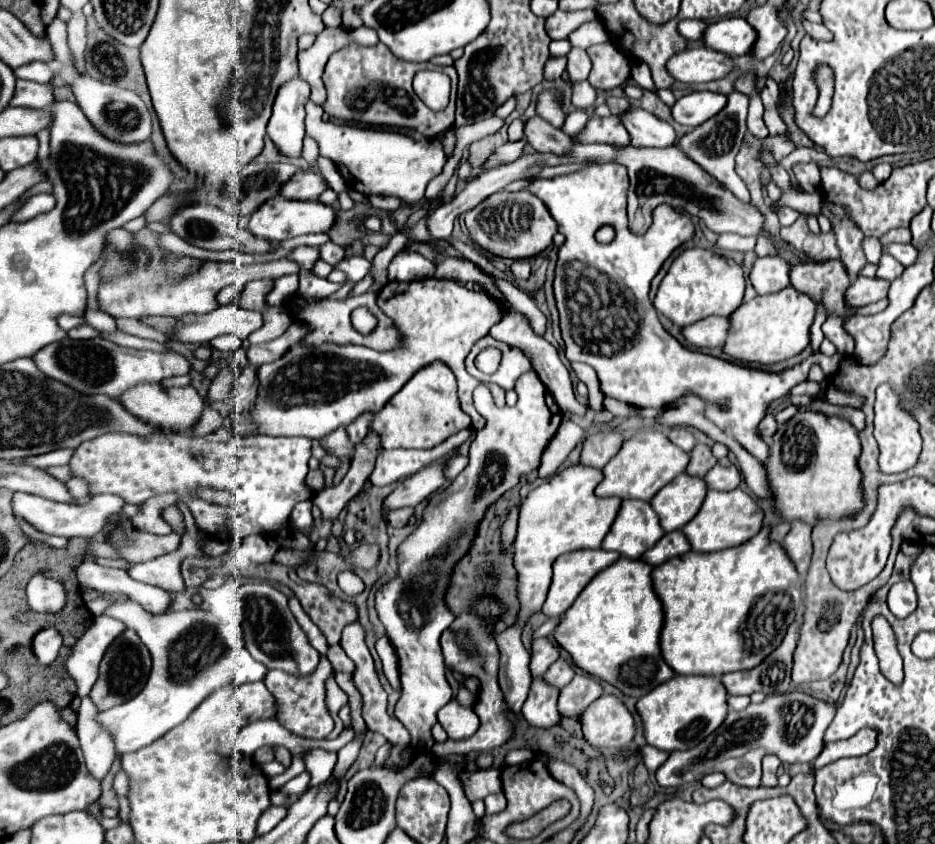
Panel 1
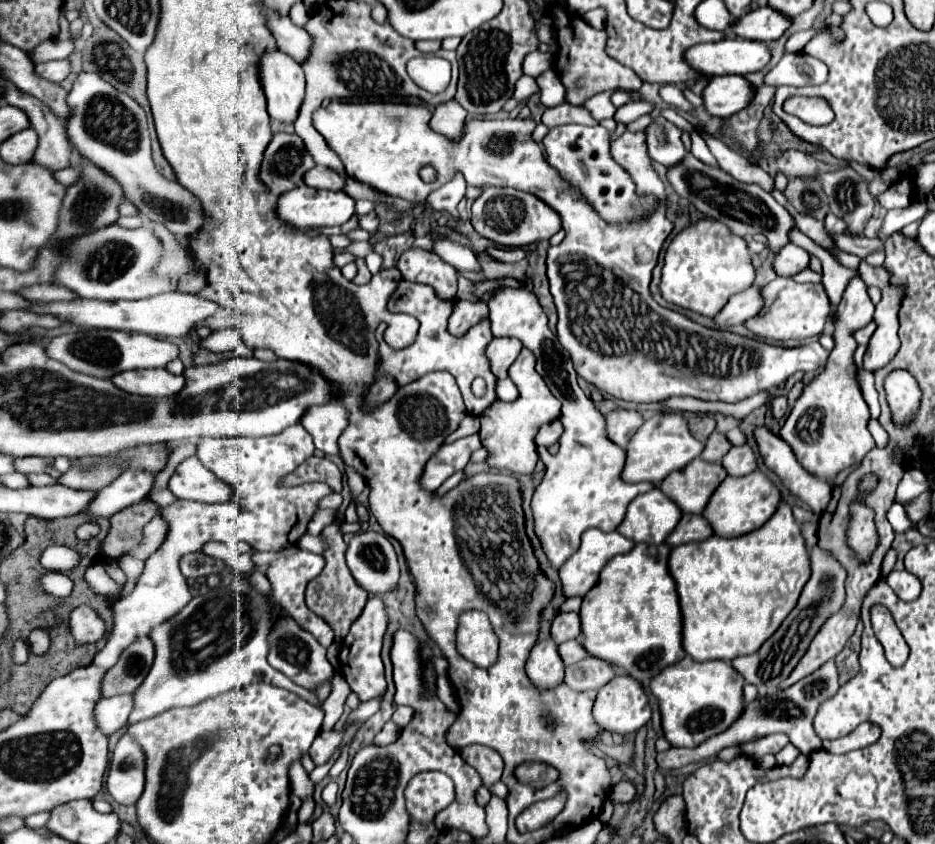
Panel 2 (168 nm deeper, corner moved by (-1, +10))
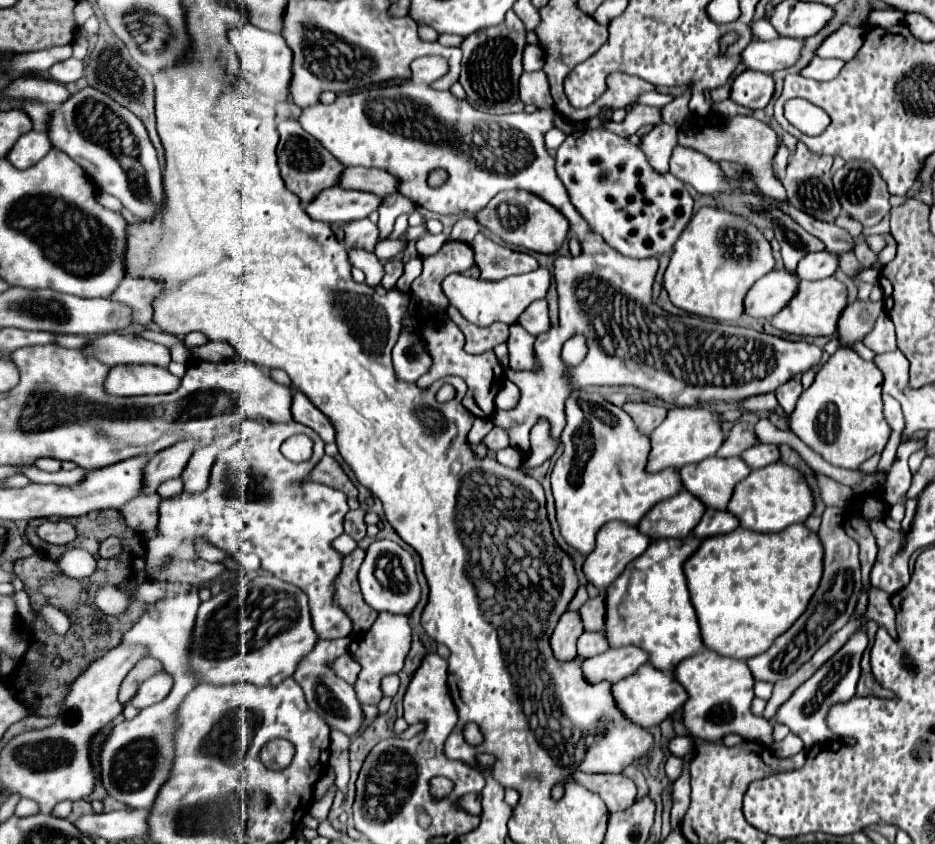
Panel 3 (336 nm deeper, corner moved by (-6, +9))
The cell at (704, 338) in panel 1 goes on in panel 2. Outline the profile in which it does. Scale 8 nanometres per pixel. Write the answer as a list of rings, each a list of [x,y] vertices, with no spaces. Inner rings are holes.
[[[751,286],[749,290],[739,292],[733,298],[729,298],[729,302],[721,308],[721,312],[713,316],[713,322],[717,328],[729,328],[729,326],[743,324],[747,318],[757,314],[761,304],[763,300],[759,298],[759,288]]]

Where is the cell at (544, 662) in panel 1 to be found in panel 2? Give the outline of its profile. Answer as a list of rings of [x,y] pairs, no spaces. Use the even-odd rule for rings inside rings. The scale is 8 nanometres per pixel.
[[[577,612],[557,614],[555,620],[551,622],[549,634],[551,634],[551,638],[555,640],[555,644],[567,642],[567,640],[571,640],[571,638],[579,638],[579,634],[581,634],[579,614],[577,614]]]

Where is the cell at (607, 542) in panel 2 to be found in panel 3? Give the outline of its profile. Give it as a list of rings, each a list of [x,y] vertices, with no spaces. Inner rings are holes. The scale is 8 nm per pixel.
[[[610,521],[596,535],[596,549],[586,557],[584,575],[600,591],[604,591],[624,571],[624,567],[630,561],[634,561],[636,557],[640,557],[648,549],[648,545],[650,545],[650,537],[648,535],[642,535],[636,525],[628,525],[624,521]]]

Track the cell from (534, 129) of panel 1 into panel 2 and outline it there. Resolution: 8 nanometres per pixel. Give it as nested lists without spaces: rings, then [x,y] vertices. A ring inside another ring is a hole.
[[[565,124],[549,128],[543,138],[547,162],[555,166],[563,178],[567,178],[573,186],[577,186],[585,198],[595,206],[599,216],[607,222],[623,222],[629,218],[639,218],[651,212],[657,204],[655,198],[641,198],[635,194],[635,184],[627,178],[625,170],[621,170],[611,154],[609,154],[609,132],[603,126],[581,126],[581,124]]]

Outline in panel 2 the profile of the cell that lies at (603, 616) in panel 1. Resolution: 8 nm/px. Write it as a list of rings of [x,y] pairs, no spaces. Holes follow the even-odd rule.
[[[635,544],[635,548],[631,552],[611,558],[611,562],[607,562],[607,566],[603,566],[603,570],[599,574],[599,582],[583,596],[581,610],[579,610],[583,648],[591,656],[611,662],[611,666],[615,666],[615,668],[621,668],[625,674],[637,678],[645,686],[663,668],[679,662],[685,656],[685,652],[681,648],[679,598],[675,592],[675,582],[667,570],[667,558],[669,558],[667,544],[661,544],[661,546]]]

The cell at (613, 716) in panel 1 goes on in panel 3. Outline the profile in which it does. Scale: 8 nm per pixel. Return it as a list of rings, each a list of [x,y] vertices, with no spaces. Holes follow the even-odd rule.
[[[650,663],[642,665],[636,673],[618,681],[612,691],[614,691],[614,699],[620,707],[620,711],[624,711],[624,717],[628,717],[632,723],[636,723],[640,727],[646,727],[646,729],[652,727],[652,725],[660,725],[672,713],[682,709],[684,703],[688,701],[688,693],[676,681],[676,677],[672,673],[666,673],[666,671],[660,671],[660,669],[652,667]]]

